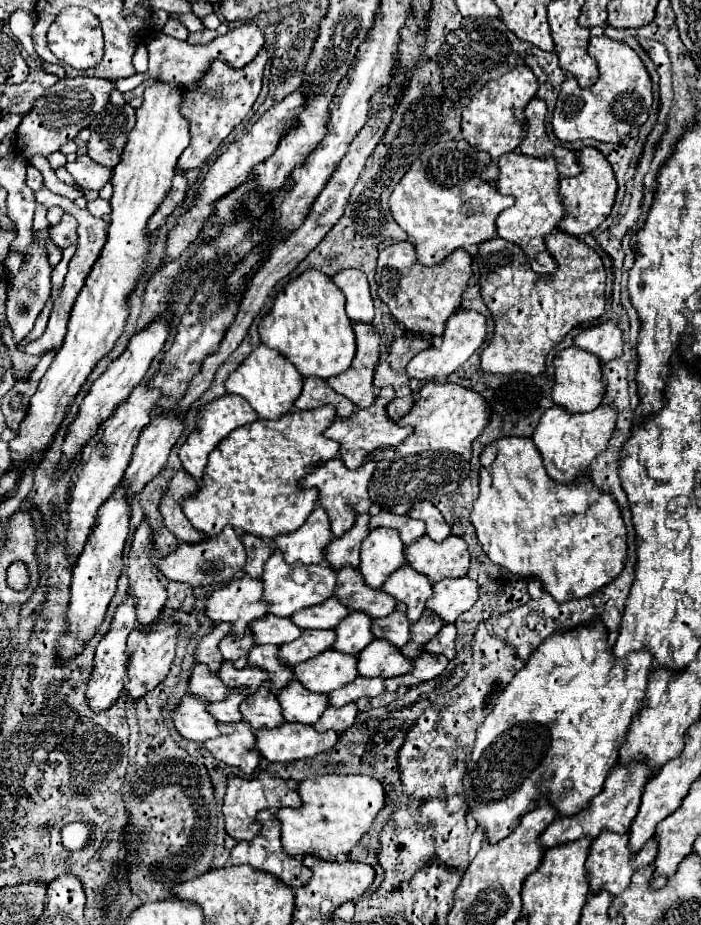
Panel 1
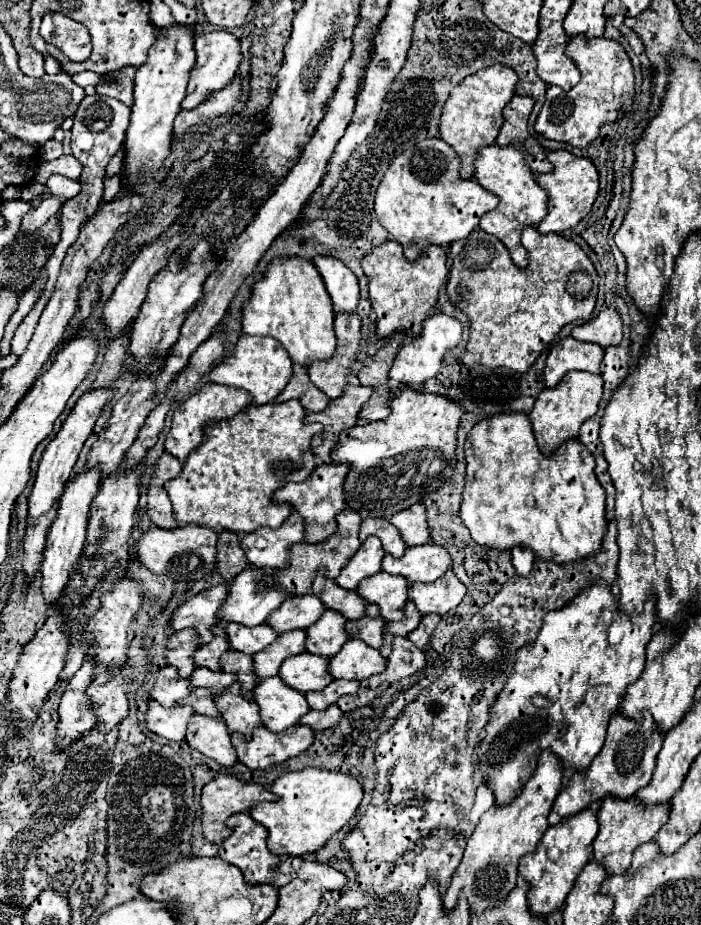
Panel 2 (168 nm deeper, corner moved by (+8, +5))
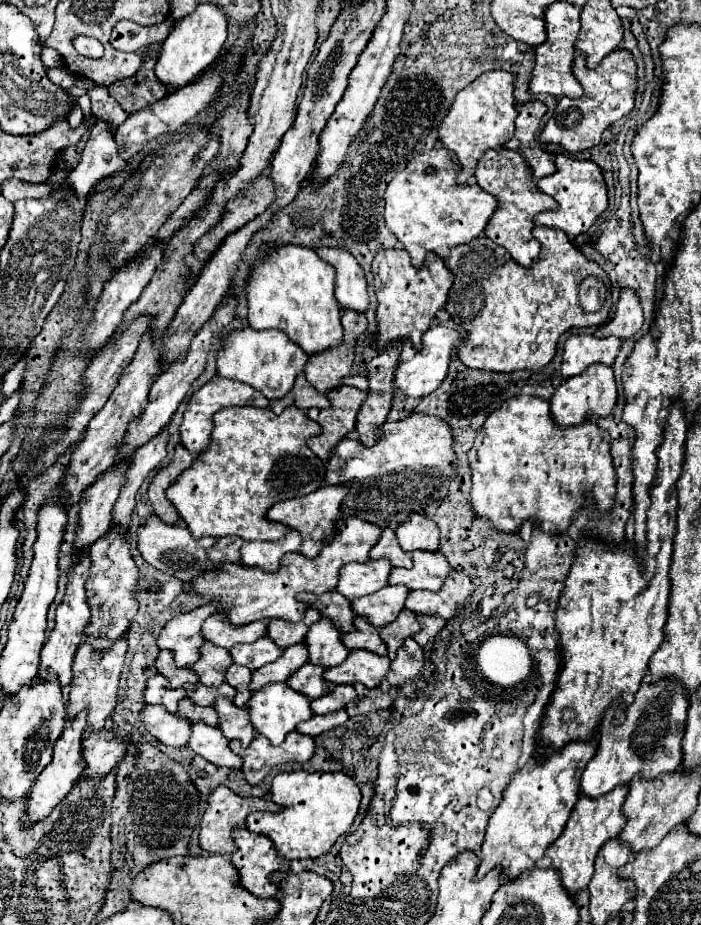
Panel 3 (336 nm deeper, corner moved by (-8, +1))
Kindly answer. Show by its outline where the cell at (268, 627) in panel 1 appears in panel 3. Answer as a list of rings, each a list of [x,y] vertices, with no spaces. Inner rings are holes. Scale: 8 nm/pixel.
[[[268,636],[256,640],[252,644],[236,644],[230,648],[232,660],[250,670],[258,670],[264,664],[274,662],[280,654],[282,654],[282,648],[278,648]]]

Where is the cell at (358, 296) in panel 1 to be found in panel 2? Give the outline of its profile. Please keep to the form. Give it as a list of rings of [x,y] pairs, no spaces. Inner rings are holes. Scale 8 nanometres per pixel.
[[[318,256],[314,264],[334,302],[334,312],[354,312],[360,300],[358,278],[336,258]]]

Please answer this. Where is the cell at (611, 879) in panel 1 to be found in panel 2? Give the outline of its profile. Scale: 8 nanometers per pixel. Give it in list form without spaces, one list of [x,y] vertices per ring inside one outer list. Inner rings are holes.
[[[604,798],[598,810],[598,836],[592,842],[592,856],[594,862],[602,864],[604,870],[608,872],[608,876],[612,874],[622,874],[628,870],[630,860],[632,860],[632,852],[654,840],[656,832],[660,830],[660,826],[668,820],[668,804],[662,806],[652,806],[652,808],[644,808],[642,804],[636,804],[636,800],[618,800],[618,798]]]

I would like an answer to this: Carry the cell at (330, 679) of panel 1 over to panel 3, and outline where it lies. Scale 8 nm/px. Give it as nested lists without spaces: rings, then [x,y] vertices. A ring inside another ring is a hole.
[[[308,662],[308,664],[304,664],[300,670],[296,670],[296,672],[286,680],[286,684],[288,684],[292,690],[296,690],[296,692],[304,694],[306,698],[314,700],[314,698],[320,698],[320,696],[328,694],[328,692],[334,688],[334,684],[328,684],[328,682],[322,678],[322,672],[324,672],[322,666],[316,666],[316,664],[310,664],[310,662]]]

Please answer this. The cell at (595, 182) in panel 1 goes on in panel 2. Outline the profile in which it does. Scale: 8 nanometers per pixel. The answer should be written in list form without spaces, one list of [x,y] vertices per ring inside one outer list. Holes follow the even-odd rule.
[[[556,150],[548,154],[548,160],[554,164],[554,170],[550,174],[538,174],[538,184],[548,194],[548,214],[538,224],[538,230],[542,234],[550,232],[564,232],[568,228],[574,228],[592,208],[594,200],[598,198],[600,182],[598,182],[598,170],[590,158],[574,156],[568,150]]]

